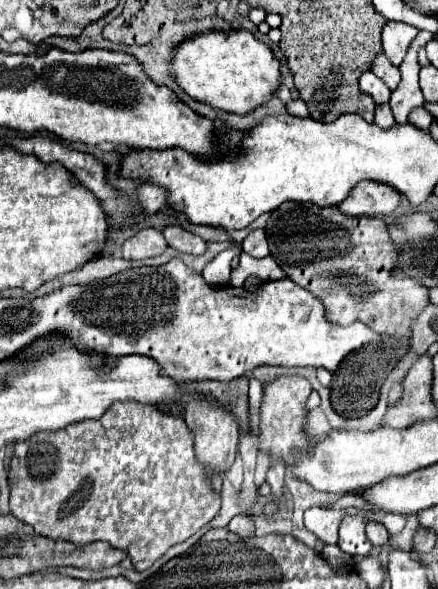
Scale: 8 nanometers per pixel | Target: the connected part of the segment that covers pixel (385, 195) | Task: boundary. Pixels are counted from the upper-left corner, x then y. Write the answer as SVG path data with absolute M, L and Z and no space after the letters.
M363 181L359 183L345 201L339 203L341 213L345 215L389 215L399 207L401 195L393 191L387 183Z

